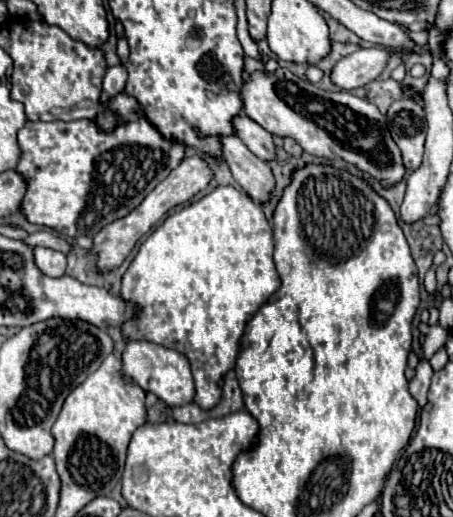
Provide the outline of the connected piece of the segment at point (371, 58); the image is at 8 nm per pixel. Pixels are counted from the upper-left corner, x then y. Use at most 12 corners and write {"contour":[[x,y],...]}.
{"contour":[[362,48],[342,58],[332,82],[344,90],[366,86],[392,52]]}

